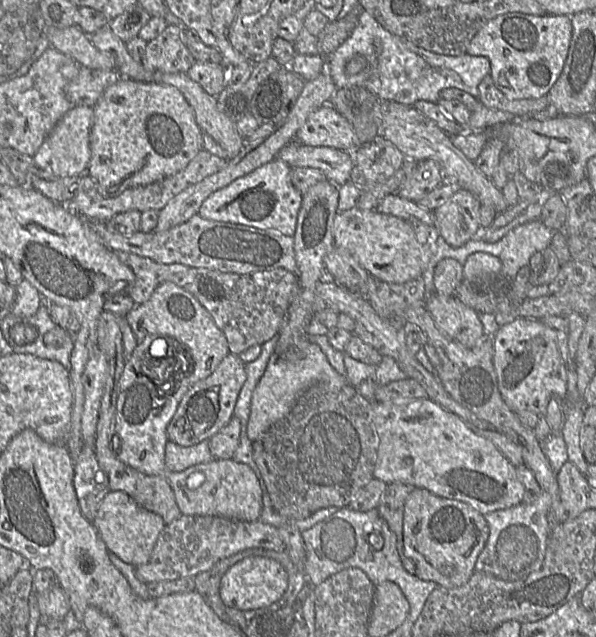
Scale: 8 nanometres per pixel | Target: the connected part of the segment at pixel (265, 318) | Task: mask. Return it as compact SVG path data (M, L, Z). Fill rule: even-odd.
M125 252L116 254L135 275L134 285L126 295L136 305L147 302L159 285L174 283L192 294L209 312L225 335L230 354L237 356L252 346L263 345L278 334L287 310L299 290L297 275L282 268L240 275L181 264L165 265Z

